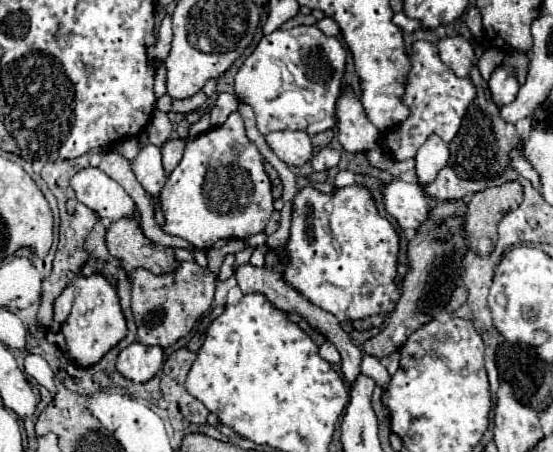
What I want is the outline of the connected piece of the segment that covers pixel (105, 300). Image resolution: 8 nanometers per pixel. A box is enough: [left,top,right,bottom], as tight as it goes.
[55,273,127,367]

